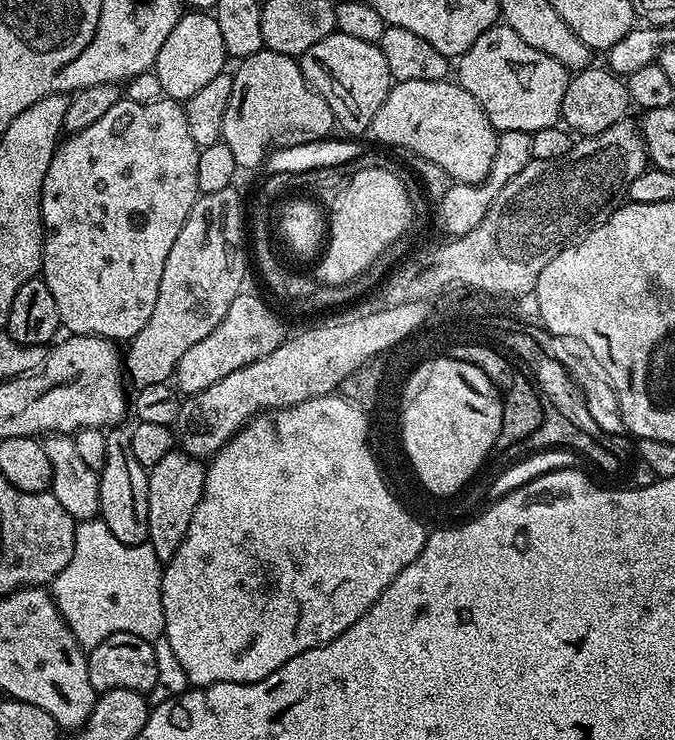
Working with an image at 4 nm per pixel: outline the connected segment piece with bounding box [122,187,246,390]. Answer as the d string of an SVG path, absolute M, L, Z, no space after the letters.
M235 187L226 190L214 190L197 195L194 206L170 249L170 258L166 258L166 270L162 270L162 286L158 286L158 302L154 302L154 314L150 314L150 322L142 326L140 333L127 345L122 356L122 367L133 389L139 390L155 384L166 384L173 379L178 362L182 362L182 354L190 350L190 346L202 342L222 318L226 318L226 310L230 310L230 302L241 295L244 284L244 222L245 209L242 197L236 193Z

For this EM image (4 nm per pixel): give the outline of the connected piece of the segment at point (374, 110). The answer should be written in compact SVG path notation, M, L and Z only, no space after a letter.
M335 31L322 38L322 42L314 42L298 59L306 82L326 98L326 106L330 106L337 125L348 134L367 133L394 83L379 43L362 42L362 38L350 38L350 34Z

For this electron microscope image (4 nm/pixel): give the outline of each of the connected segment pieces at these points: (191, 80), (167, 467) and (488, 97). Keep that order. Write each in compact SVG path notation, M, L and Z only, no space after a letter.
M188 10L180 17L178 26L170 30L170 38L166 38L162 50L158 50L154 73L156 72L156 80L164 91L161 93L177 102L183 102L198 94L198 90L202 90L210 78L225 71L224 60L226 61L226 53L215 15L208 10Z
M173 450L158 462L158 466L147 469L148 473L148 527L147 543L152 545L154 554L161 562L174 558L186 530L190 530L190 518L202 502L205 465L195 456L188 456L183 450Z
M503 22L493 24L486 34L478 37L478 42L470 46L464 55L459 57L457 66L454 68L454 76L461 88L464 88L482 106L486 118L497 130L497 133L509 132L510 130L522 130L523 132L537 132L547 128L557 127L561 123L560 111L562 110L562 94L566 94L566 86L570 75L569 69L562 66L562 62L554 62L550 54L542 54L542 50L534 50L514 34L511 26Z

